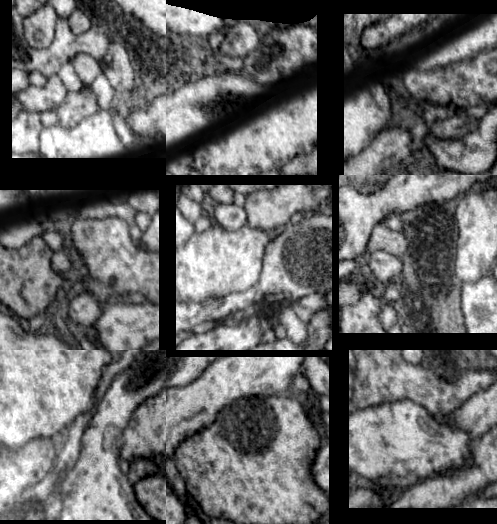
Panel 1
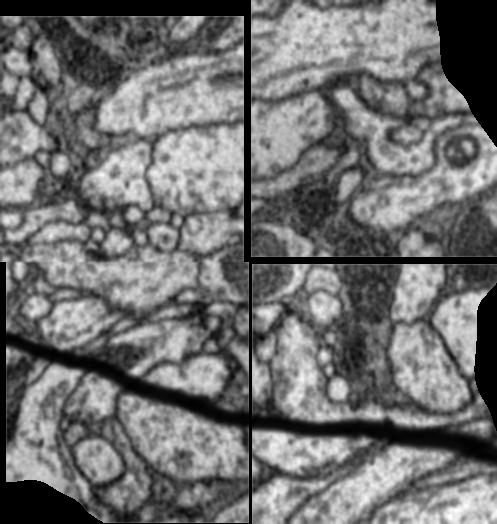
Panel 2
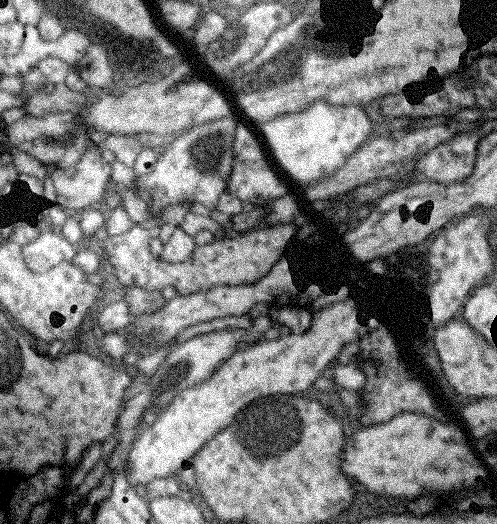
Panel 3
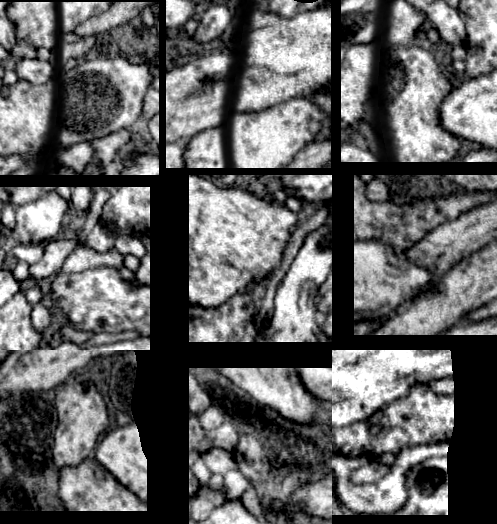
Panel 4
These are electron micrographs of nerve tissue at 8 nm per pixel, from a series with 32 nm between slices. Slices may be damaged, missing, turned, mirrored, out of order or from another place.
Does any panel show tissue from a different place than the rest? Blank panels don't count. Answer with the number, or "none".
none

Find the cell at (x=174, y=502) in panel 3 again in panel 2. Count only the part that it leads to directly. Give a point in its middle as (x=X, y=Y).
(x=95, y=457)

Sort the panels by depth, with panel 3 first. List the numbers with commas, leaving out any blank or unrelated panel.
3, 1, 4, 2

